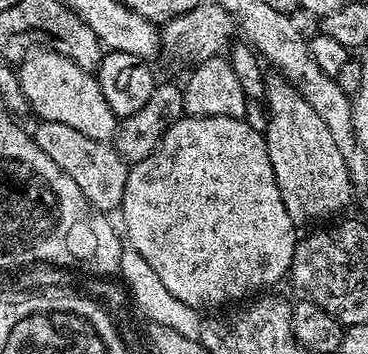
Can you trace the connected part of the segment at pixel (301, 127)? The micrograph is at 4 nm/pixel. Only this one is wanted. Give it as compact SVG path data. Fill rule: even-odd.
M273 75L265 81L264 104L268 124L264 143L287 215L297 226L303 226L334 215L349 202L352 194L349 163L334 142L330 128L323 123L322 116L285 77Z

